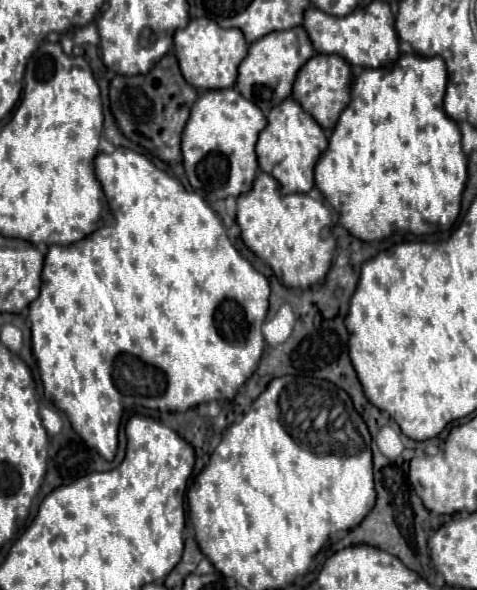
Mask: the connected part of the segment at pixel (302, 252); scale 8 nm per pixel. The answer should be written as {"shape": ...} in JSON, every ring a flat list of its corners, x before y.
{"shape":[[261,171,253,181,253,189,237,197,235,221,241,229,243,243,259,259,269,263,285,287,307,289,325,279,335,253,335,237,329,231,333,227,333,213,325,201,313,199,309,193,285,195,277,181]]}

